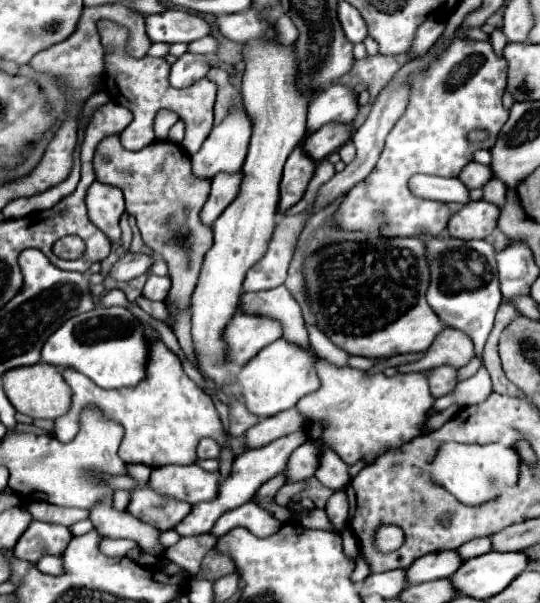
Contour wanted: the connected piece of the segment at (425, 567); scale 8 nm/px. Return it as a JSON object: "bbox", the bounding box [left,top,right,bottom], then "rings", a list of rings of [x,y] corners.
{"bbox":[404,551,462,585],"rings":[[[440,551],[432,555],[422,555],[404,571],[404,579],[408,585],[446,579],[460,567],[460,563],[462,559],[458,557],[456,551]]]}

